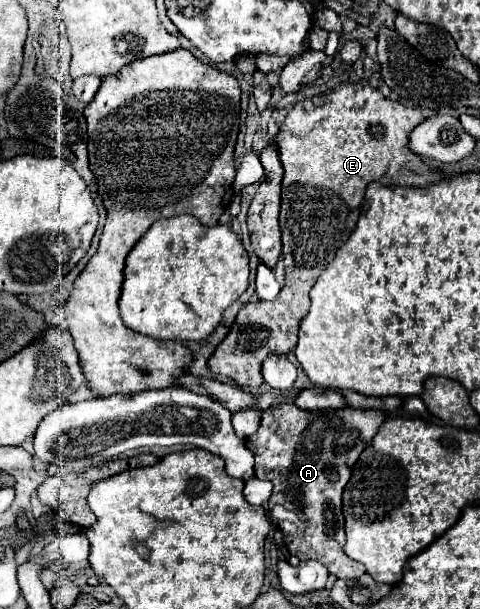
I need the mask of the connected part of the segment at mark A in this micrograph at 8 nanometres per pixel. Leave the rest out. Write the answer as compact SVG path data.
M281 404L277 408L263 410L259 430L247 440L247 448L255 456L255 476L261 480L273 482L273 494L269 498L269 508L275 504L285 506L287 510L299 512L299 518L305 524L305 534L311 536L311 542L287 542L287 548L299 560L319 560L329 574L337 578L359 578L365 568L351 560L345 552L345 530L343 530L343 512L341 512L341 492L351 478L351 468L357 462L363 448L377 434L385 416L379 410L357 410L357 408L341 408L341 410L299 410L295 404Z

